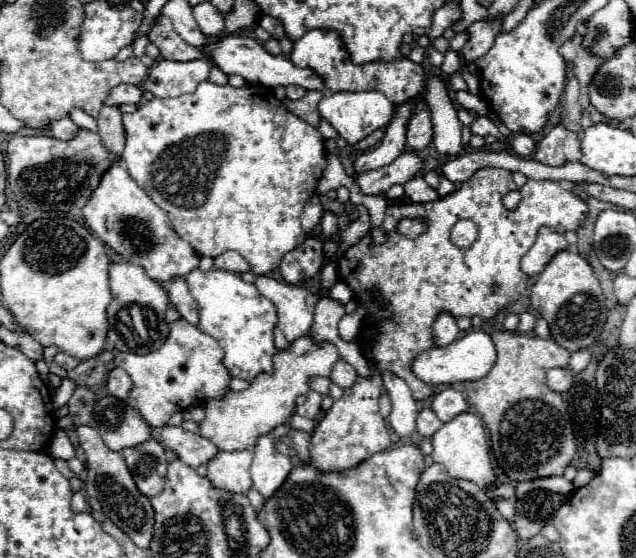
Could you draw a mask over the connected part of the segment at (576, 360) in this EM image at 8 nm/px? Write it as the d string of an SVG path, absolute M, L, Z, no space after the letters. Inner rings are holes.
M579 350L579 352L571 354L571 358L569 358L569 370L581 372L589 364L589 360L591 360L591 352L589 350Z

